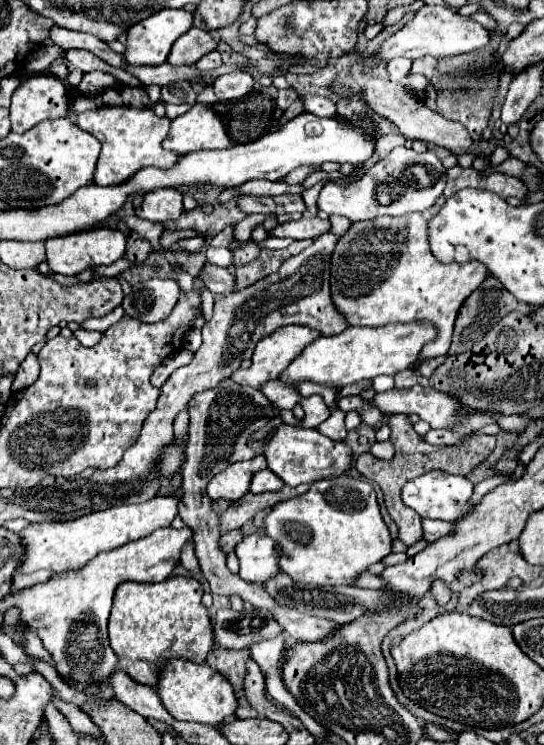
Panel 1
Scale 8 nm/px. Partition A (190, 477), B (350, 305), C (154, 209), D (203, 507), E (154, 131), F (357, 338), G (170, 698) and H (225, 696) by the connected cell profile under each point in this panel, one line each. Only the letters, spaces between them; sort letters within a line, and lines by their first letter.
A D
B
C
E
F
G H

